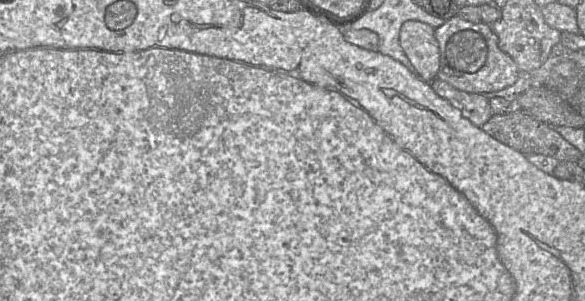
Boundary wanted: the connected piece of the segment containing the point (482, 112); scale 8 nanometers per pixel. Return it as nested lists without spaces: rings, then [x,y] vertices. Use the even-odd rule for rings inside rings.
[[[439,78],[429,83],[439,96],[457,108],[474,125],[482,127],[493,115],[489,100],[484,95],[458,90]]]

